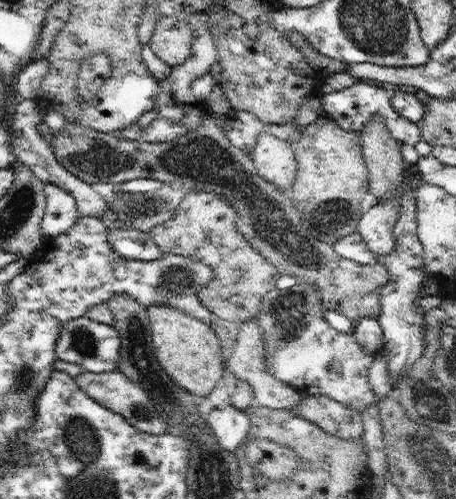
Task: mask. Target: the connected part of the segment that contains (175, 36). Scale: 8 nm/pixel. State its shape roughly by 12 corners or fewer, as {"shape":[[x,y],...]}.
{"shape":[[173,16],[156,23],[149,47],[169,67],[193,53],[195,28]]}

